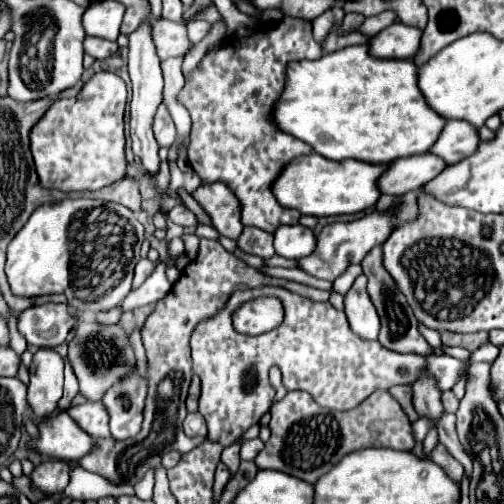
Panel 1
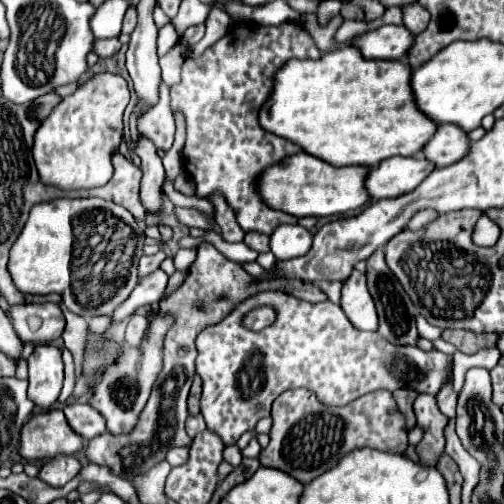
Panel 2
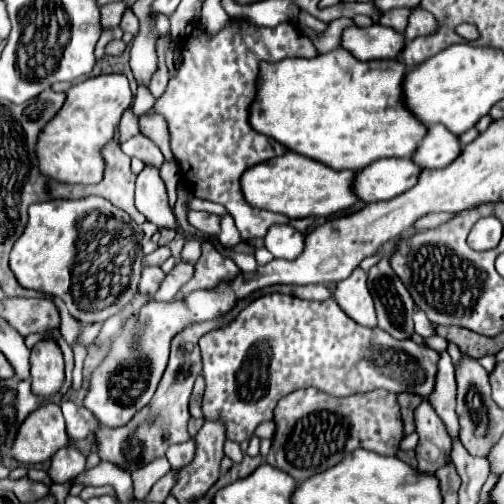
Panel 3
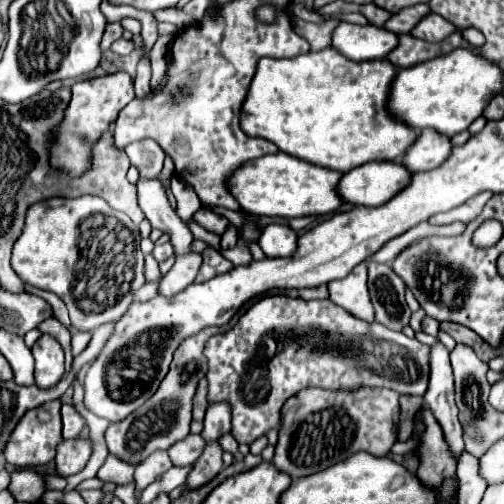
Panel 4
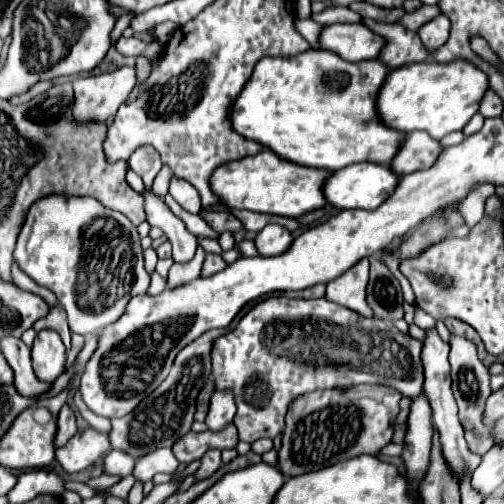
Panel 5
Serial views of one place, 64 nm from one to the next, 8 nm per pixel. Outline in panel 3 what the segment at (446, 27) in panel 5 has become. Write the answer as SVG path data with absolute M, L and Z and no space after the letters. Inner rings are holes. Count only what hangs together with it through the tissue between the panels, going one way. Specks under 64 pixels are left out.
M418 6L416 12L410 16L406 36L426 36L432 32L436 32L436 18Z

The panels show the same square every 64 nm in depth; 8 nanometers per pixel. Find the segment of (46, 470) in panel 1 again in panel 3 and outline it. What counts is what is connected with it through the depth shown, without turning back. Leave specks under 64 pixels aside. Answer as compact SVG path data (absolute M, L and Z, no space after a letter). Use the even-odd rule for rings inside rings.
M76 444L64 446L60 452L52 456L52 466L48 474L52 476L54 482L62 484L74 476L78 476L86 466L86 456L76 448Z

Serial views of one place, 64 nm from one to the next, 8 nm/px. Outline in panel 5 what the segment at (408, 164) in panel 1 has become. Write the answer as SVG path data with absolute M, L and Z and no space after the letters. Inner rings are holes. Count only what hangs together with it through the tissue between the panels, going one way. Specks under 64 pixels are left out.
M352 164L348 168L340 168L340 172L332 172L322 186L324 200L336 210L374 210L378 208L394 190L396 176L388 166L380 164Z

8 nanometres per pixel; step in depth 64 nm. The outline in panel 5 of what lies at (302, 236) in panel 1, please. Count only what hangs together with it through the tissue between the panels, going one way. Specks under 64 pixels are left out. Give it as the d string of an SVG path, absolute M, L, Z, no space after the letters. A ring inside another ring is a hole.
M268 224L256 234L254 244L262 256L276 256L284 252L284 248L290 248L292 234L278 224Z

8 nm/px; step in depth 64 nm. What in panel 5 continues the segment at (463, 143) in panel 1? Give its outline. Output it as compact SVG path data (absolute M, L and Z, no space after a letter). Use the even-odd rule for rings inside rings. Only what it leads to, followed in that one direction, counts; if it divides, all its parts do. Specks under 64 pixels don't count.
M408 132L404 134L404 140L400 142L396 156L392 158L390 168L398 176L430 168L440 152L442 152L440 144L426 132Z

